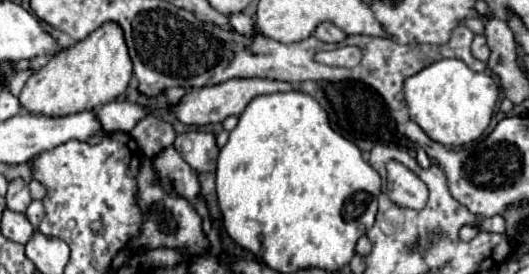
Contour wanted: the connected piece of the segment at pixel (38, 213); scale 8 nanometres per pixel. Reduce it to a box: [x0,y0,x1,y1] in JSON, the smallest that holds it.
[25,201,45,227]

